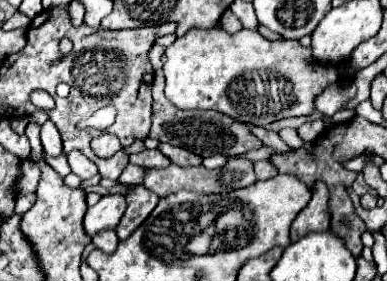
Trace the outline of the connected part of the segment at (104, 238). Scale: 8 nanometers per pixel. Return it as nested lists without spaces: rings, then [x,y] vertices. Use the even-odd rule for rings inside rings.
[[[103,230],[103,232],[99,232],[99,234],[93,238],[93,244],[95,244],[99,250],[107,252],[107,254],[115,252],[117,242],[119,242],[119,240],[117,240],[115,230]]]

